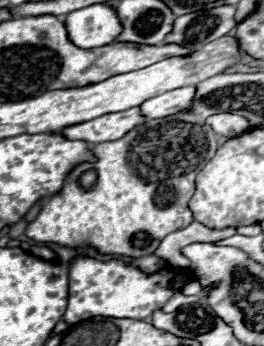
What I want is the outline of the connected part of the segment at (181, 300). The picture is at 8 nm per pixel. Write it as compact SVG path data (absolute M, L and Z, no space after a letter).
M177 290L175 296L165 304L165 308L162 308L162 311L167 313L176 312L184 306L190 306L196 303L199 299L199 296L185 296L181 290Z

